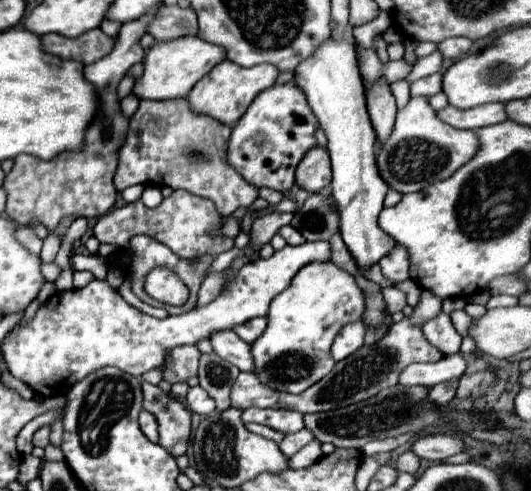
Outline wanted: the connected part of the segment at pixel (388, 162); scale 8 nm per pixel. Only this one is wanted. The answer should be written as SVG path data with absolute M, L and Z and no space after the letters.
M412 98L406 108L398 110L394 132L390 134L388 144L376 150L376 162L380 176L388 182L388 186L408 194L450 178L458 168L470 162L478 150L480 142L474 130L458 130L440 122L426 98Z

